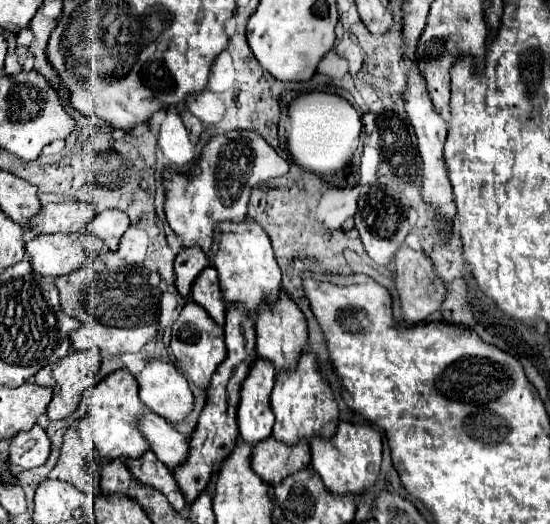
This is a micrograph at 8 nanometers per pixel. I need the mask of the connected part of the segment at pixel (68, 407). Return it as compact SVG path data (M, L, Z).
M98 349L74 351L74 353L68 353L64 359L42 367L42 371L38 371L34 379L36 379L38 385L52 387L52 391L54 391L54 397L52 397L48 411L46 411L48 419L58 421L58 419L72 415L76 411L78 403L80 403L80 395L94 385L94 377L96 377L98 371L100 371L100 351Z

